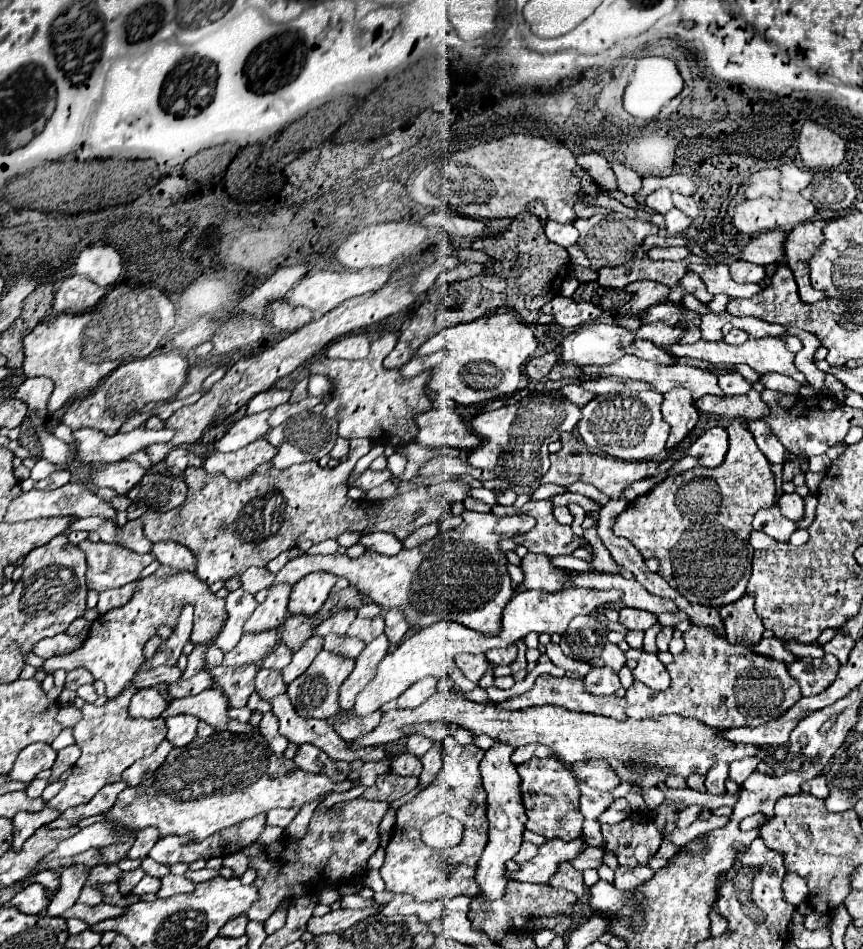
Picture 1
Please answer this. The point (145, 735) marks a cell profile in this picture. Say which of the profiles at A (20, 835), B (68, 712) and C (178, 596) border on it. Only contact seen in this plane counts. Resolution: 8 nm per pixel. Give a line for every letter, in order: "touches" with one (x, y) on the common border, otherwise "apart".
A: touches (52, 808)
B: touches (80, 718)
C: touches (121, 691)

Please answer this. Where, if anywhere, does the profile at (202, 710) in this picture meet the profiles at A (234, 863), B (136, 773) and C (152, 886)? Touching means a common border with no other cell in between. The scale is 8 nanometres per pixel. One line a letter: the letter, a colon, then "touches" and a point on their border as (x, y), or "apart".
A: apart
B: apart
C: apart

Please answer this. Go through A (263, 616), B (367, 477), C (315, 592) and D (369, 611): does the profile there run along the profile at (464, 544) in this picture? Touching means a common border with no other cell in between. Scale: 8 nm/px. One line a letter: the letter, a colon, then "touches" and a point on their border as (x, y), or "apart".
A: touches (282, 584)
B: apart
C: touches (316, 570)
D: touches (378, 604)

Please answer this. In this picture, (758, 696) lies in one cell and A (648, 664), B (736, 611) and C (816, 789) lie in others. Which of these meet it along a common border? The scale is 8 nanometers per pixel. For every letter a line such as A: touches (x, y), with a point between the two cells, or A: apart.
A: touches (654, 688)
B: touches (735, 641)
C: apart

